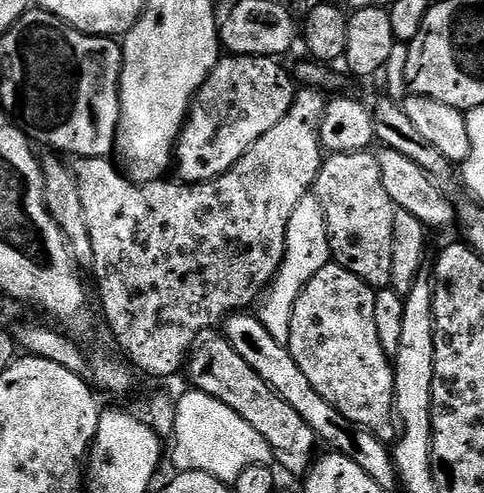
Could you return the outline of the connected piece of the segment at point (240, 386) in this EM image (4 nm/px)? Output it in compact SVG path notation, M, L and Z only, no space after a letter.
M222 332L202 333L193 342L185 358L186 373L192 390L209 395L237 411L237 415L241 415L241 419L245 419L245 423L269 443L274 464L280 470L303 475L311 468L317 438L309 423L305 423L305 419L301 419L301 415L297 415L297 411L293 411L293 407L289 407L289 403L285 403L285 399L281 399L281 395L277 395L277 391L273 391L273 387L269 387L269 383L265 383L265 379L241 359L241 355L237 355L237 351L233 351Z

